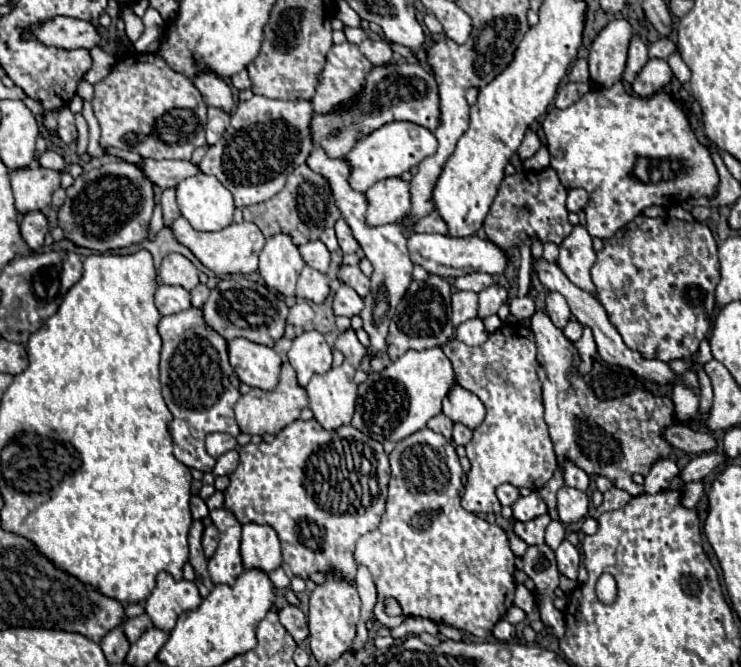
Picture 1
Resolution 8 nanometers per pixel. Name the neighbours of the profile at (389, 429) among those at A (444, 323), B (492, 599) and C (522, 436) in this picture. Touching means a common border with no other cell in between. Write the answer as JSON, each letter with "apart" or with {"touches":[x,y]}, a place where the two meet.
{"A":{"touches":[404,353]},"B":{"touches":[411,433]},"C":{"touches":[450,362]}}

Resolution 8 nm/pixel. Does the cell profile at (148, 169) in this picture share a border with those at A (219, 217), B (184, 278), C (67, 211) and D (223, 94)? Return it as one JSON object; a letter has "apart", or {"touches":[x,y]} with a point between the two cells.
{"A":{"touches":[186,177]},"B":"apart","C":{"touches":[146,176]},"D":"apart"}

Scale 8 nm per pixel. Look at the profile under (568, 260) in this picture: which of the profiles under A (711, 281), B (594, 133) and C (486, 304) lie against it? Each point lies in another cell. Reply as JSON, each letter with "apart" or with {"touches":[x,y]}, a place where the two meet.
{"A":{"touches":[590,273]},"B":{"touches":[588,232]},"C":"apart"}

